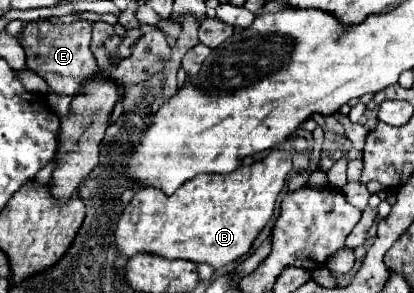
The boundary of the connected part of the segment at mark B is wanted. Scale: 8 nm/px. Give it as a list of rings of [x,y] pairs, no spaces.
[[[272,150],[264,160],[254,162],[252,166],[240,166],[226,176],[194,176],[192,180],[182,184],[172,196],[166,196],[158,188],[144,186],[134,194],[134,198],[128,202],[128,206],[120,216],[116,228],[116,248],[126,258],[138,252],[154,252],[170,260],[184,258],[196,264],[208,264],[214,270],[230,262],[236,262],[250,250],[252,242],[274,214],[276,198],[286,186],[290,170],[292,170],[292,154],[288,150]]]

